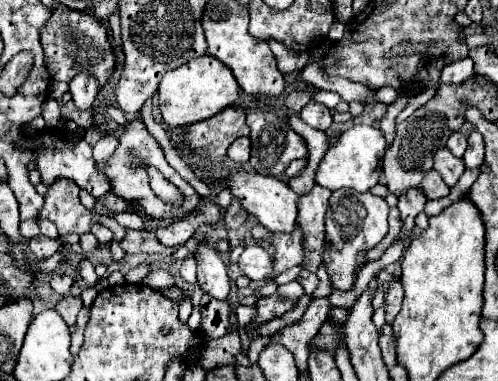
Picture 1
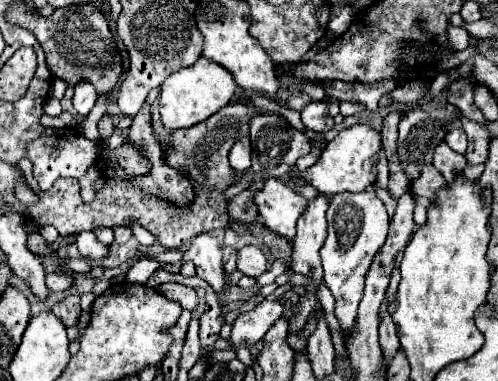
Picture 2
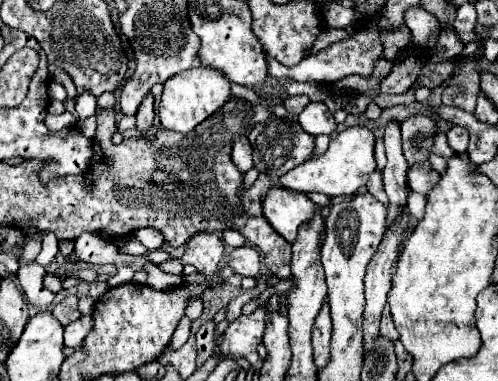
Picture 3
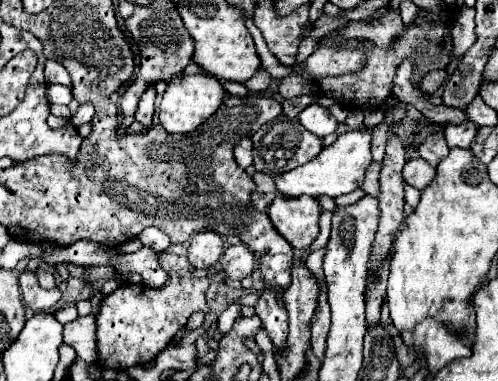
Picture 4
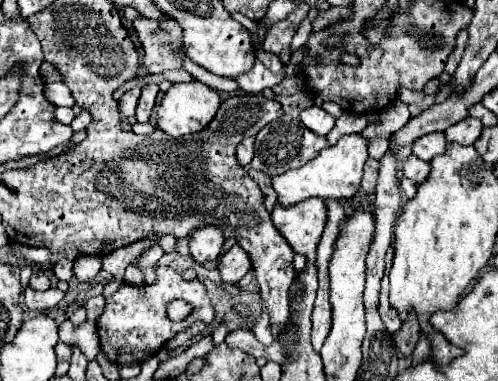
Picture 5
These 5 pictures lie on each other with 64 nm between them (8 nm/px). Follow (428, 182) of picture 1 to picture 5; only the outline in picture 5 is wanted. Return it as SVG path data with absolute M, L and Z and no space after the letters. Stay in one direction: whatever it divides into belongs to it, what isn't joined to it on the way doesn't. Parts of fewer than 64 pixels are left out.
M410 156L402 164L402 176L412 180L414 184L422 184L428 178L428 174L430 174L430 164L420 160L420 158L416 158L416 156Z

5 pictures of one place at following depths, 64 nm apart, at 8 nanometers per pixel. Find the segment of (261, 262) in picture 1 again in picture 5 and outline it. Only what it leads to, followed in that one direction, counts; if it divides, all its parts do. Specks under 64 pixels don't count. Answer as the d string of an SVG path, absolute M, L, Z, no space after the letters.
M234 244L226 254L220 256L220 274L222 280L228 284L238 284L240 278L250 270L252 270L250 256L238 244Z

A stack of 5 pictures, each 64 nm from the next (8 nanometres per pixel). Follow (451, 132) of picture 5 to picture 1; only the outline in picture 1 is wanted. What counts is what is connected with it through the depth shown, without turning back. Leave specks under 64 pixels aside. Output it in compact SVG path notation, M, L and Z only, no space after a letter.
M454 132L450 138L448 138L448 150L454 154L454 156L458 156L458 158L462 158L462 154L464 154L464 150L466 150L466 136L462 134L462 132Z

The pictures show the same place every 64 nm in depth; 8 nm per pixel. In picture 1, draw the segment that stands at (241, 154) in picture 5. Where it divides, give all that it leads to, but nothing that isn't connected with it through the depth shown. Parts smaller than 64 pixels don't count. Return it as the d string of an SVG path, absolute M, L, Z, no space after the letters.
M238 138L228 148L228 158L238 164L246 164L250 158L250 138Z

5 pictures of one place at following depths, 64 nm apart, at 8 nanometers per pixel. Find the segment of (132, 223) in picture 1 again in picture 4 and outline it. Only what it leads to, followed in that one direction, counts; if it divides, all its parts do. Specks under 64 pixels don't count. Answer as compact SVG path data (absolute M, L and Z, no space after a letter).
M146 228L146 230L142 230L142 234L138 238L140 238L140 242L144 246L148 246L148 248L152 248L156 252L164 252L170 246L168 236L164 232L160 232L158 228Z

